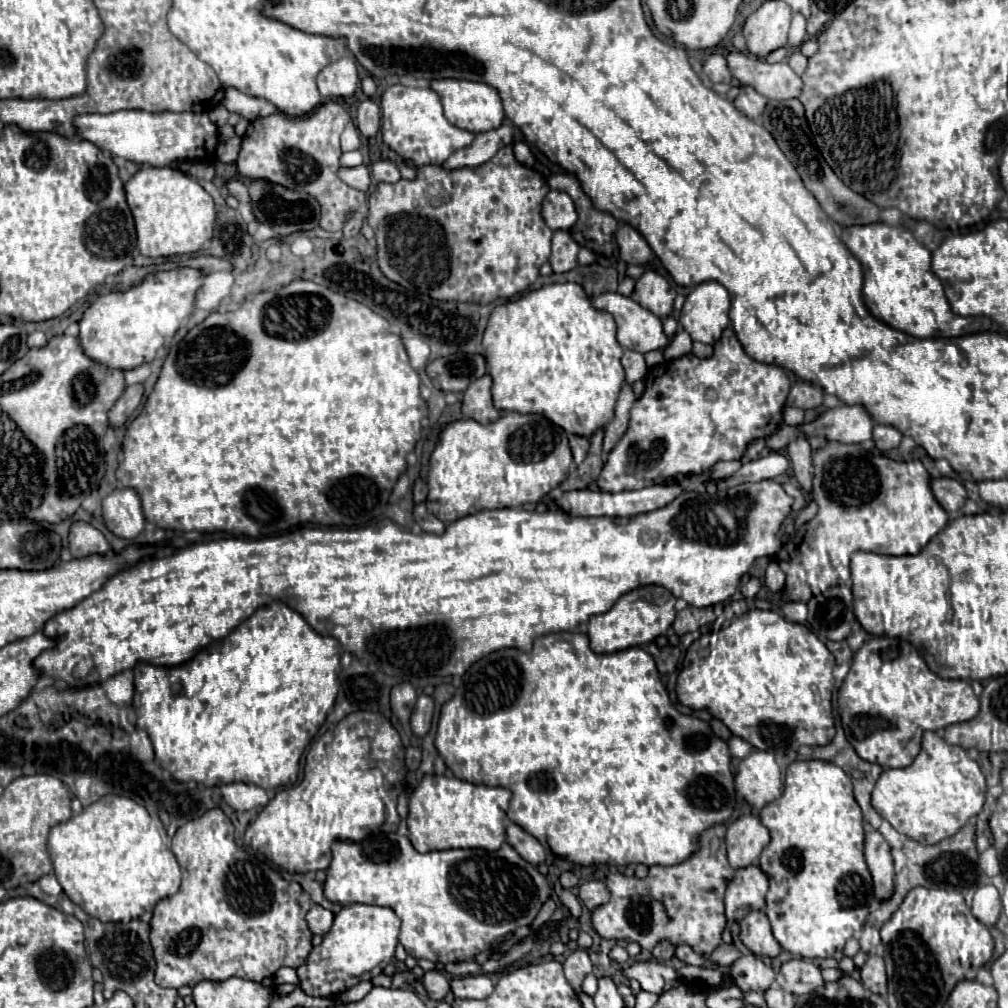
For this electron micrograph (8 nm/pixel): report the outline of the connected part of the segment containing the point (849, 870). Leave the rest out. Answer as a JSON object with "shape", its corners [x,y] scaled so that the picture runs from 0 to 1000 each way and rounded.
{"shape":[[[819,754],[786,756],[782,760],[782,766],[780,766],[780,778],[778,778],[776,792],[760,798],[754,804],[754,815],[764,825],[764,837],[756,843],[756,849],[754,849],[754,861],[764,871],[764,883],[762,883],[762,889],[760,889],[760,909],[764,911],[768,931],[774,935],[774,938],[780,944],[784,944],[788,948],[796,948],[796,950],[821,950],[821,948],[825,948],[829,942],[837,940],[841,931],[849,929],[855,923],[859,911],[865,907],[862,904],[861,908],[861,897],[867,891],[865,869],[863,869],[863,863],[861,863],[861,859],[857,855],[857,813],[855,813],[855,804],[851,802],[851,796],[847,794],[847,788],[845,788],[845,774],[839,770],[839,766],[835,766],[835,762],[831,762],[829,758],[823,758]]]}

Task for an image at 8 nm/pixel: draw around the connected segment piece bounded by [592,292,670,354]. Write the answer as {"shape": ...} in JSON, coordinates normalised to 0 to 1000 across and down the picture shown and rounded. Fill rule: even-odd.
{"shape":[[[597,292],[597,294],[589,294],[587,302],[593,306],[593,308],[601,308],[609,313],[609,319],[611,319],[611,335],[615,339],[617,345],[629,345],[629,349],[635,349],[635,351],[641,351],[641,349],[647,349],[647,347],[659,347],[663,343],[663,333],[659,331],[659,325],[657,325],[657,317],[653,313],[649,313],[647,310],[643,310],[641,306],[637,306],[635,302],[631,302],[627,296],[621,296],[617,292]]]}

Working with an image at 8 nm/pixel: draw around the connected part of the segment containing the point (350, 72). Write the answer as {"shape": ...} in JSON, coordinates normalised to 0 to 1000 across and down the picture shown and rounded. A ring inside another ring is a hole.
{"shape":[[[339,56],[337,60],[319,67],[313,75],[313,81],[321,97],[347,97],[353,91],[357,77],[351,60]]]}

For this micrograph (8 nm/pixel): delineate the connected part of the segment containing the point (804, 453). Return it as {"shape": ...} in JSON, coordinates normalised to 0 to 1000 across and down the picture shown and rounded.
{"shape":[[[792,433],[782,440],[782,450],[784,450],[784,460],[788,466],[788,472],[794,480],[794,484],[804,490],[806,488],[806,474],[804,474],[804,452],[806,444],[798,433]]]}

